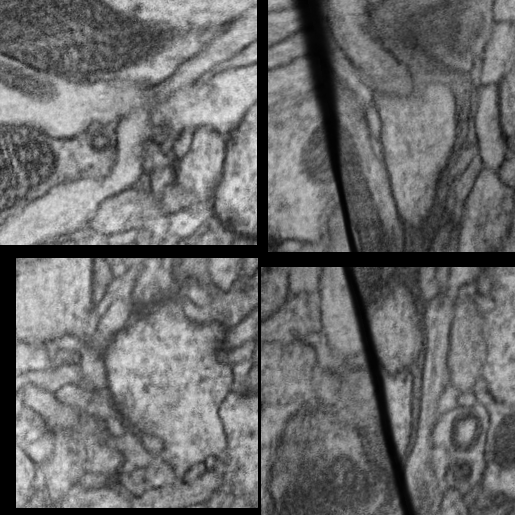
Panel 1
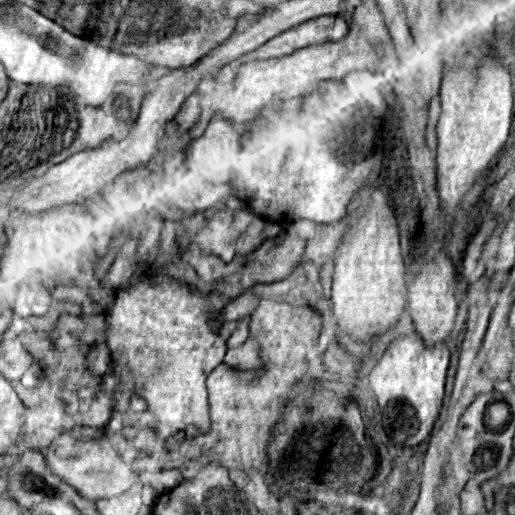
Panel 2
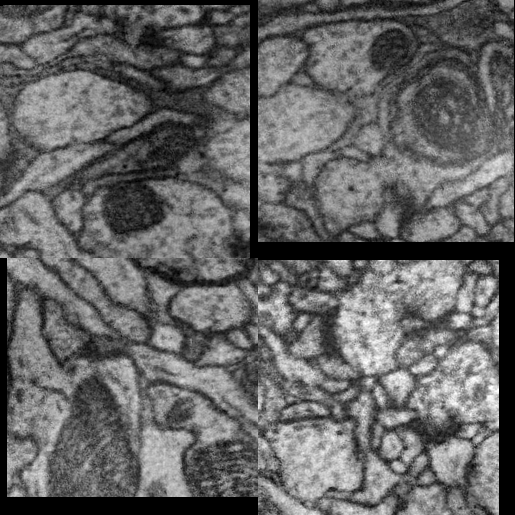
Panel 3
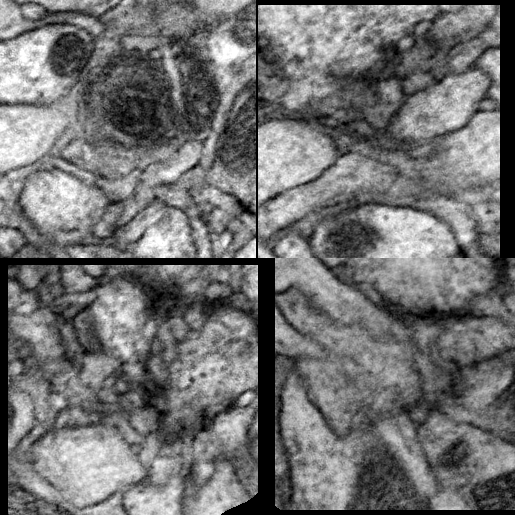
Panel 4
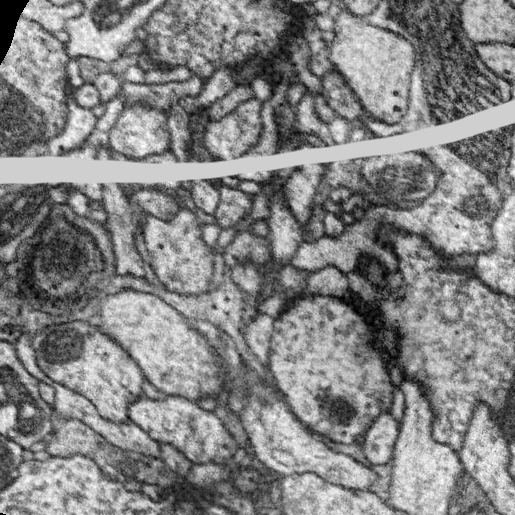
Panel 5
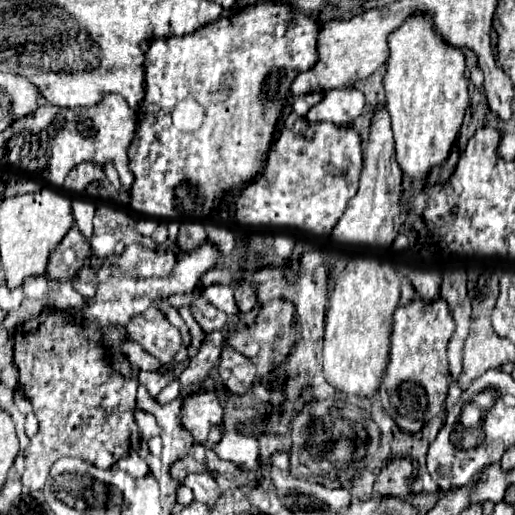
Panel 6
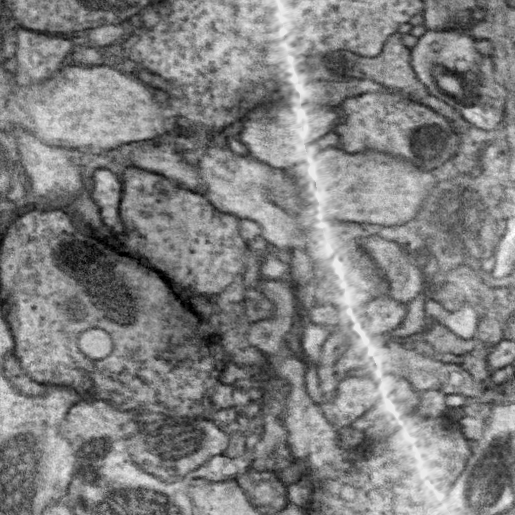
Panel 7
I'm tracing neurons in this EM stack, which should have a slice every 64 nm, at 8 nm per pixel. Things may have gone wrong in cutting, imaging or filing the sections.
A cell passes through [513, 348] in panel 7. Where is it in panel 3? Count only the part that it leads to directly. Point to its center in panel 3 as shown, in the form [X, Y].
[480, 266]

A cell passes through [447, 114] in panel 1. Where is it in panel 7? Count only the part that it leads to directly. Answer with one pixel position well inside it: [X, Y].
[95, 108]

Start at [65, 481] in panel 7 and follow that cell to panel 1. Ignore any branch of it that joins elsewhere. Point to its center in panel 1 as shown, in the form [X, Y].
[48, 17]

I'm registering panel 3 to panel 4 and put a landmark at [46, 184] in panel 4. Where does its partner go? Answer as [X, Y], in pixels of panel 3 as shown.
[341, 173]

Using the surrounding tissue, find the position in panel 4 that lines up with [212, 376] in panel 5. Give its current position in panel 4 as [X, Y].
[456, 163]

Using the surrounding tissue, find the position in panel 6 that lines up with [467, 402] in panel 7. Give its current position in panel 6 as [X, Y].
[155, 460]

